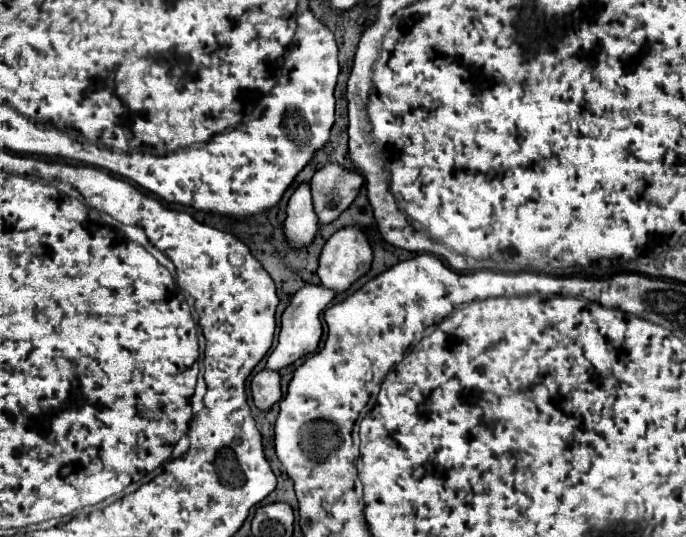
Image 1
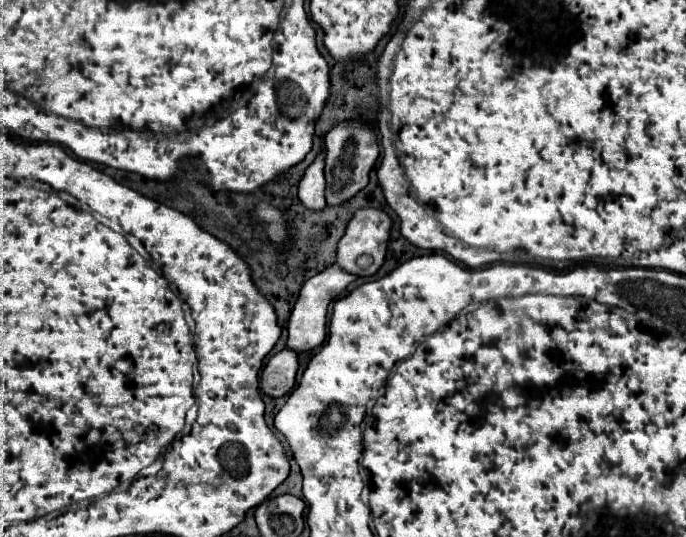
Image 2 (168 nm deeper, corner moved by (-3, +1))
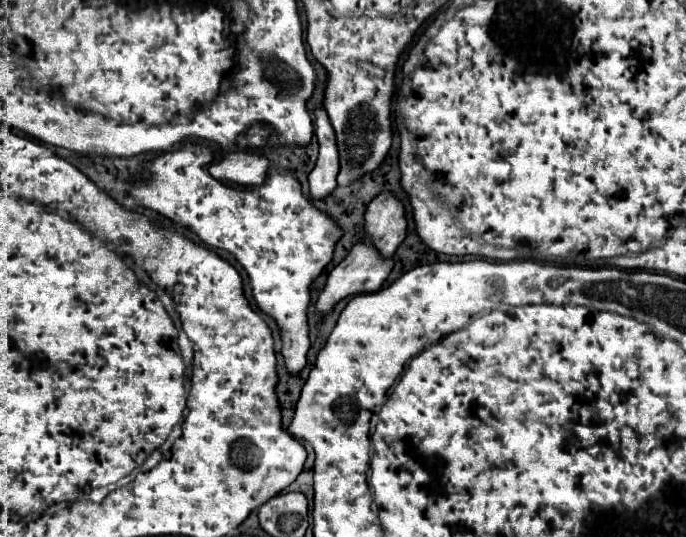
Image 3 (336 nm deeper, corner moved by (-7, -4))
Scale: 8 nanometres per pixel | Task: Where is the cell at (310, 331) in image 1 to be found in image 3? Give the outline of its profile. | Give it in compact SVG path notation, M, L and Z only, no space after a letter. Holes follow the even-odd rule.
M357 242L357 244L351 248L351 252L345 256L345 260L343 260L341 264L337 264L337 266L329 272L327 282L325 282L325 288L321 290L321 294L319 294L317 302L315 302L315 314L317 314L317 318L319 318L319 320L325 318L327 312L329 312L339 300L343 300L343 298L347 298L347 296L355 296L355 294L379 290L381 284L385 282L385 278L389 276L391 268L393 268L393 260L383 260L369 242L365 242L365 244Z

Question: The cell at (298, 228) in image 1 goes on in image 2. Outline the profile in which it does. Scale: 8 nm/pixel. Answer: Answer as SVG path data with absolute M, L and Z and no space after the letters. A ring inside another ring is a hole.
M321 151L317 155L317 159L307 167L301 183L299 183L299 199L305 207L309 209L323 209L327 203L325 203L325 173L323 173L323 167L325 167L325 151Z

